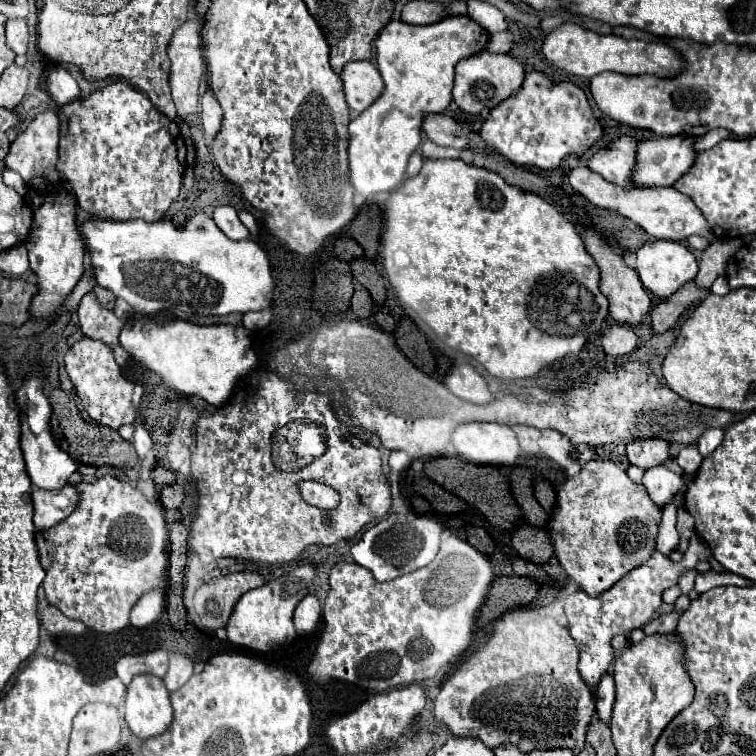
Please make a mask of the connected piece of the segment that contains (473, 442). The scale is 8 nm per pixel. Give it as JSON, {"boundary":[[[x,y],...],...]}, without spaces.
{"boundary":[[[466,423],[454,429],[452,445],[456,453],[476,465],[516,465],[520,457],[518,437],[508,425]]]}

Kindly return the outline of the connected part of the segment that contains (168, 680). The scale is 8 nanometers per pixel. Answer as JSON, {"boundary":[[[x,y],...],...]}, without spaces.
{"boundary":[[[170,653],[170,667],[168,673],[164,675],[164,683],[168,691],[176,691],[178,687],[182,687],[192,677],[192,669],[194,669],[192,659],[188,659],[182,653]]]}

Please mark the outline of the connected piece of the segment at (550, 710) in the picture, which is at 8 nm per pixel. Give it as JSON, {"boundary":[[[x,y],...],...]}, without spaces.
{"boundary":[[[518,609],[498,619],[494,633],[482,649],[472,653],[440,687],[434,701],[434,717],[456,737],[482,739],[488,747],[514,743],[524,753],[534,749],[568,747],[574,753],[584,749],[586,729],[594,713],[594,701],[578,673],[578,649],[568,629],[552,617],[538,617],[532,609]]]}

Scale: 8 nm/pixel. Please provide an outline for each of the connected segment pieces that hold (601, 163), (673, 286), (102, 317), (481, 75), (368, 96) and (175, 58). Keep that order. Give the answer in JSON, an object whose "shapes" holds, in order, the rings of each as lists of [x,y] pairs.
{"shapes":[[[[620,135],[588,159],[588,169],[602,175],[612,185],[622,185],[622,189],[638,189],[638,185],[630,185],[630,169],[634,169],[634,149],[638,149],[638,141],[644,139]]],[[[648,241],[644,243],[638,251],[636,251],[636,271],[638,277],[642,281],[642,285],[654,293],[656,297],[670,297],[678,287],[682,287],[684,283],[692,281],[698,273],[698,261],[694,257],[694,253],[676,241]]],[[[86,293],[78,307],[78,319],[82,333],[88,337],[98,337],[106,341],[108,345],[114,345],[114,357],[120,367],[124,367],[128,361],[128,354],[118,345],[118,335],[122,331],[124,321],[114,315],[112,309],[100,309],[94,293]]],[[[482,51],[456,65],[454,101],[468,115],[480,115],[482,109],[494,109],[504,99],[514,95],[524,83],[524,67],[510,55],[496,55]]],[[[352,61],[346,63],[340,79],[344,81],[346,101],[352,111],[362,113],[382,95],[382,75],[378,67],[370,61]]],[[[186,21],[172,37],[170,47],[168,47],[168,55],[172,61],[172,69],[170,69],[170,87],[172,87],[172,97],[176,103],[176,111],[178,111],[178,121],[184,123],[186,117],[198,113],[198,85],[200,85],[200,77],[204,75],[206,63],[204,63],[204,55],[202,55],[202,37],[200,37],[200,23],[194,21]]]]}

